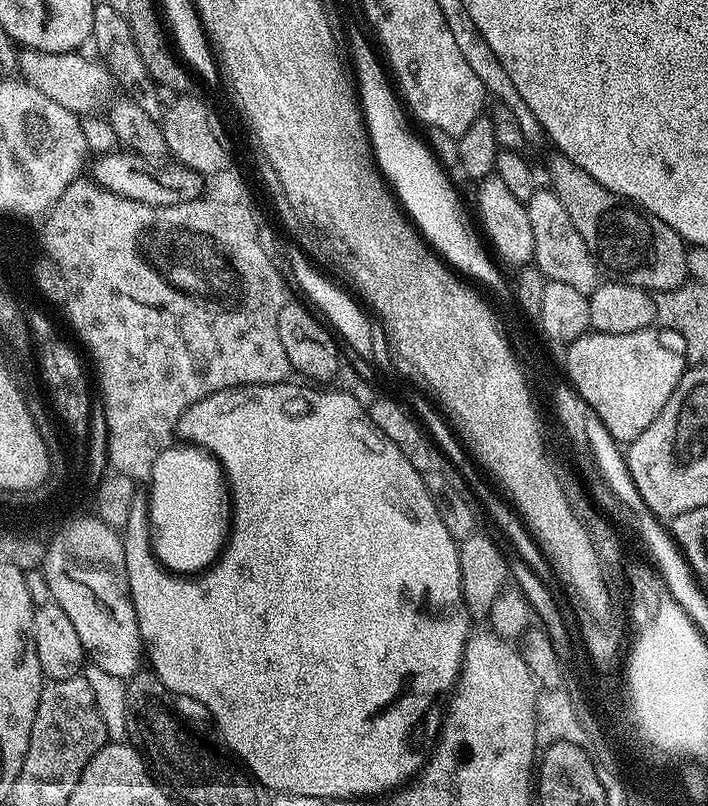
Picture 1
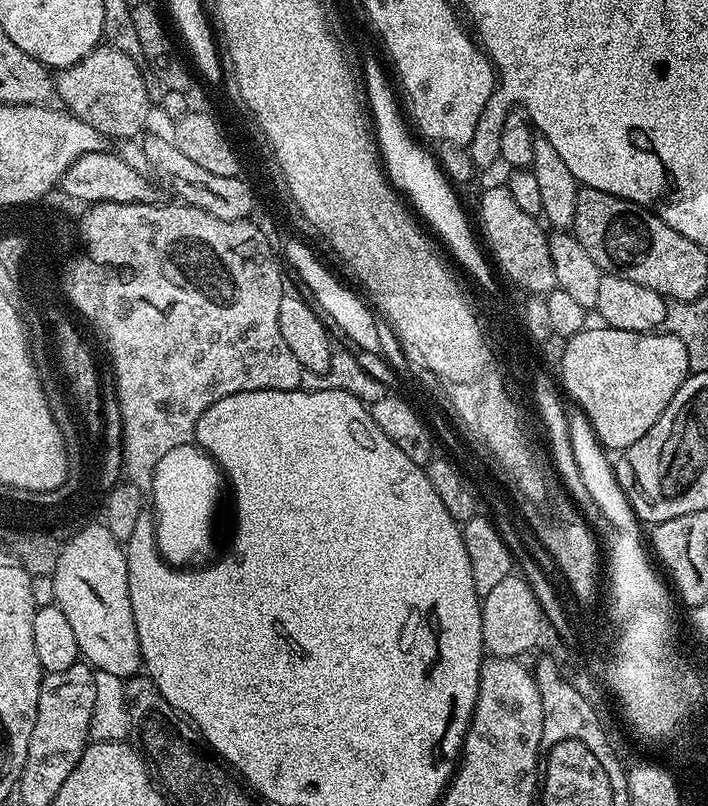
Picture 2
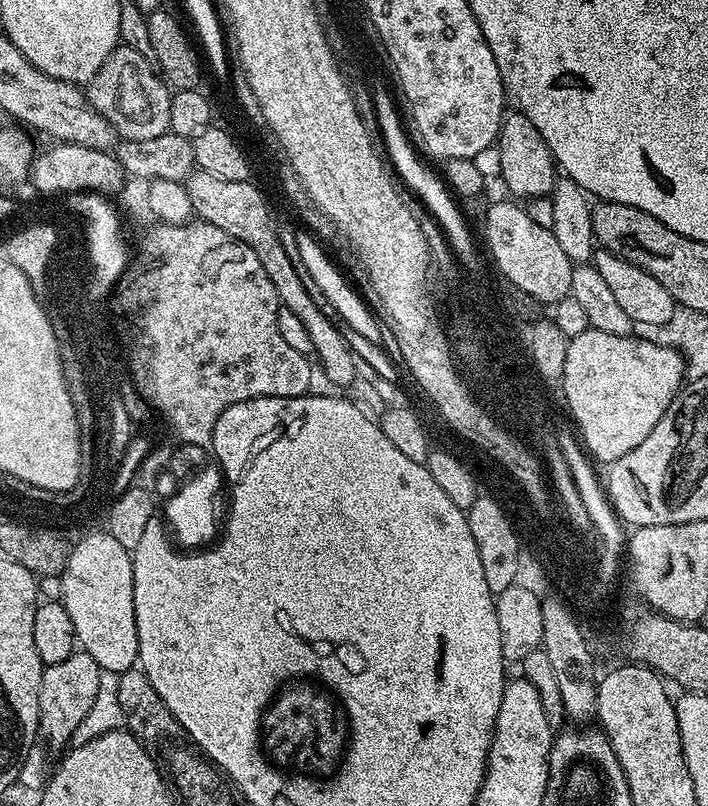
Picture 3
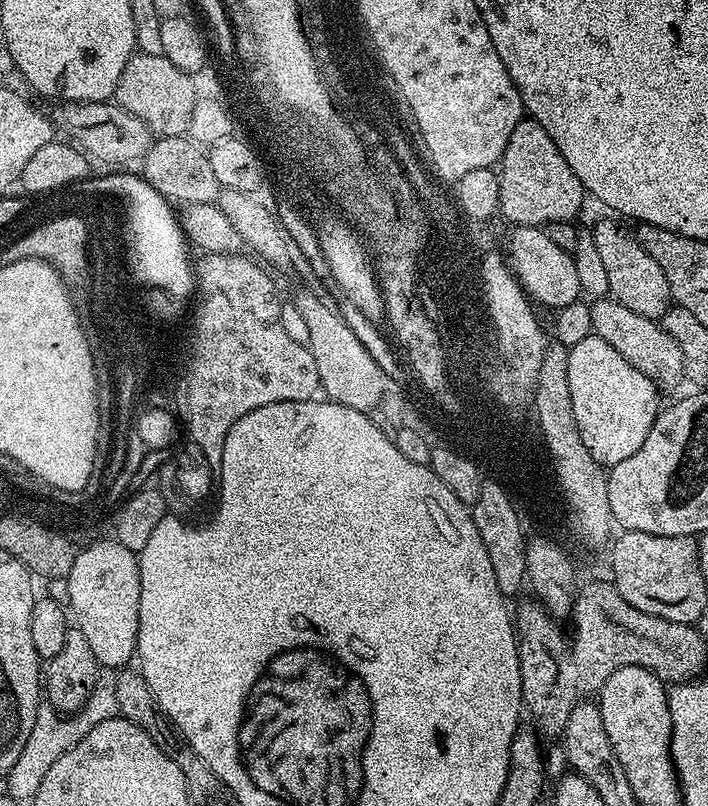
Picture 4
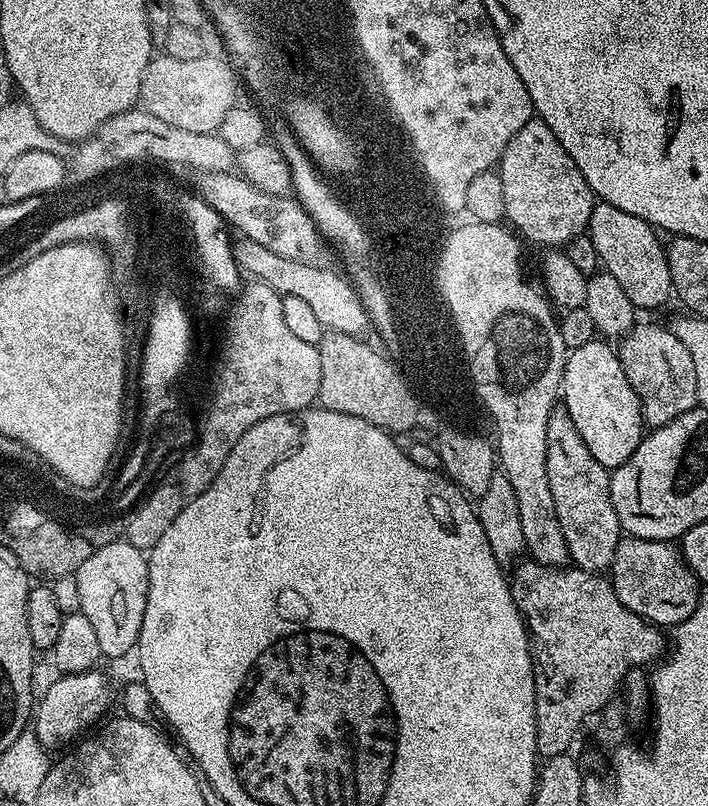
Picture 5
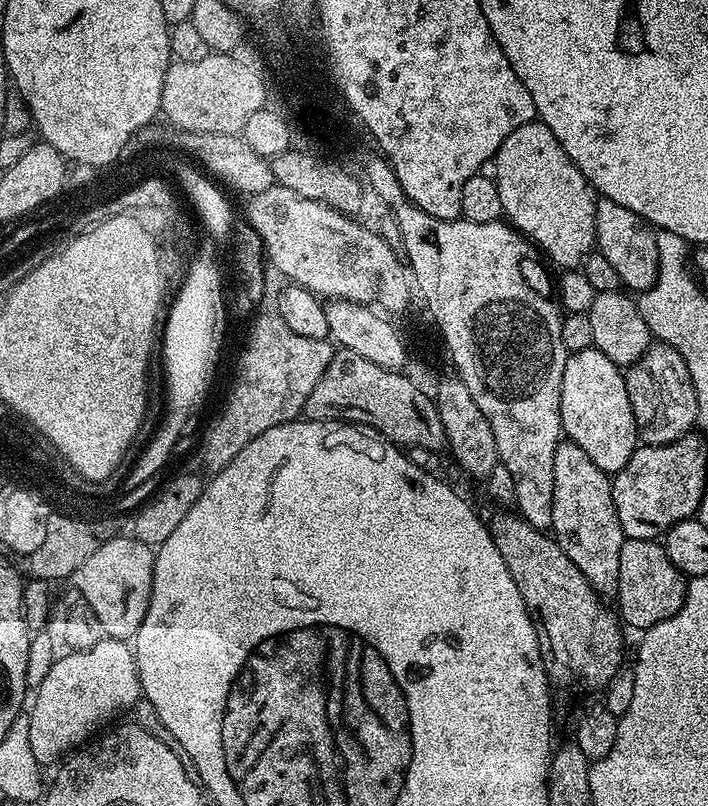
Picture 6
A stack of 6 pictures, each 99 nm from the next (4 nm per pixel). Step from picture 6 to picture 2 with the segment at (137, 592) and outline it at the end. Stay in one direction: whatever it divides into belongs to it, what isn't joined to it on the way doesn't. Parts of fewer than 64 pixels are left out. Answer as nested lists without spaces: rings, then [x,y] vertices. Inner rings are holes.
[[[100,528],[82,530],[82,536],[66,546],[58,574],[51,578],[54,603],[66,614],[74,630],[81,657],[95,671],[131,678],[141,671],[140,643],[132,617],[124,544]]]

